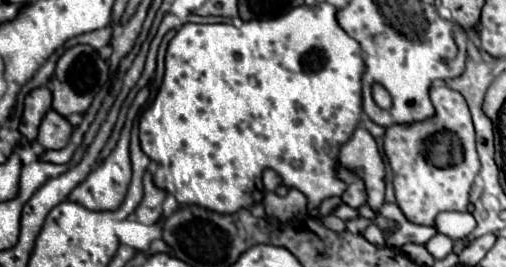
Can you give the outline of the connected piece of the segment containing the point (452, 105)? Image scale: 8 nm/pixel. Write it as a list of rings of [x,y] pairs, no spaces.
[[[433,86],[429,94],[435,108],[431,118],[411,124],[393,124],[385,130],[383,138],[383,150],[393,170],[397,206],[409,222],[423,226],[435,226],[435,218],[441,210],[467,210],[469,190],[481,166],[475,152],[475,132],[465,98],[447,86]]]

